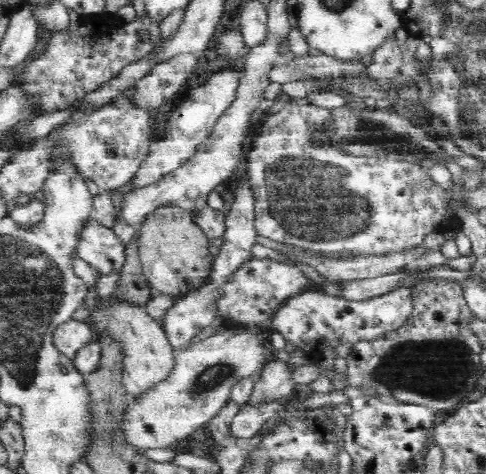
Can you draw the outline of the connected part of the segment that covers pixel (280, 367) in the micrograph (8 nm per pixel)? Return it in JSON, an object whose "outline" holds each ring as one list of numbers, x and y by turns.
{"outline":[[270,360,262,370,261,378,255,382,251,398,247,405,261,404,267,400,277,400,289,396,295,391,296,380,293,380,293,368,289,362]]}

